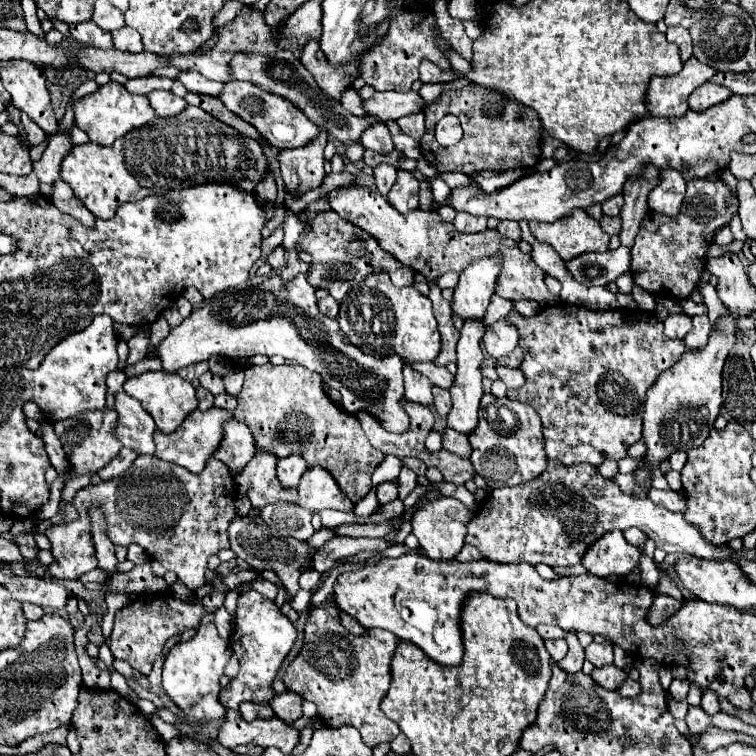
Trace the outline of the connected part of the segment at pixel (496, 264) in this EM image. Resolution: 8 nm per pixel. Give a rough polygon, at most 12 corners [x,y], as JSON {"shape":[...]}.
{"shape":[[479,258],[459,274],[453,314],[483,318],[501,258]]}

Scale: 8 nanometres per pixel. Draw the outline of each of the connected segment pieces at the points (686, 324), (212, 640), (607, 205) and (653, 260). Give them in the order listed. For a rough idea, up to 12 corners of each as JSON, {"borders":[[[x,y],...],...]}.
{"borders":[[[669,314],[663,320],[667,338],[685,338],[691,318]],[[215,578],[207,618],[171,648],[163,688],[187,718],[223,720],[219,678],[233,650],[215,628],[229,588]],[[623,198],[603,202],[603,214],[619,216]],[[693,178],[677,218],[649,210],[637,286],[687,298],[713,234],[737,214],[723,180]]]}

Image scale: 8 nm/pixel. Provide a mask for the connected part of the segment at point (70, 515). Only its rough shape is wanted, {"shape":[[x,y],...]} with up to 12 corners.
{"shape":[[59,502],[61,522],[75,522],[79,518],[79,510],[75,504]]}

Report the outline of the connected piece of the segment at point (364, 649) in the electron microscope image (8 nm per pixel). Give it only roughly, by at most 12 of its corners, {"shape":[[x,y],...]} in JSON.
{"shape":[[309,610],[281,680],[323,724],[373,748],[401,732],[379,704],[399,638]]}

